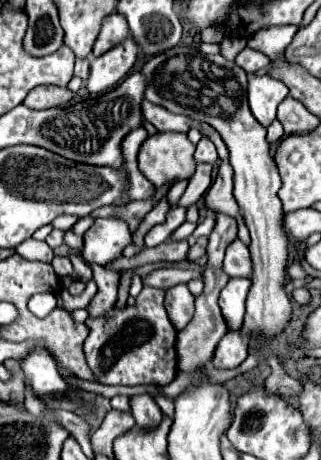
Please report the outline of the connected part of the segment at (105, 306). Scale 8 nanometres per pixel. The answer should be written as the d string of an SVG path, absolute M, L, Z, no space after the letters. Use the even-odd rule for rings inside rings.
M90 264L90 266L94 270L94 282L98 284L98 292L86 310L88 310L90 318L100 318L100 316L108 314L110 310L114 310L114 306L116 306L120 274L114 270L110 272L104 266L94 266L94 264Z

